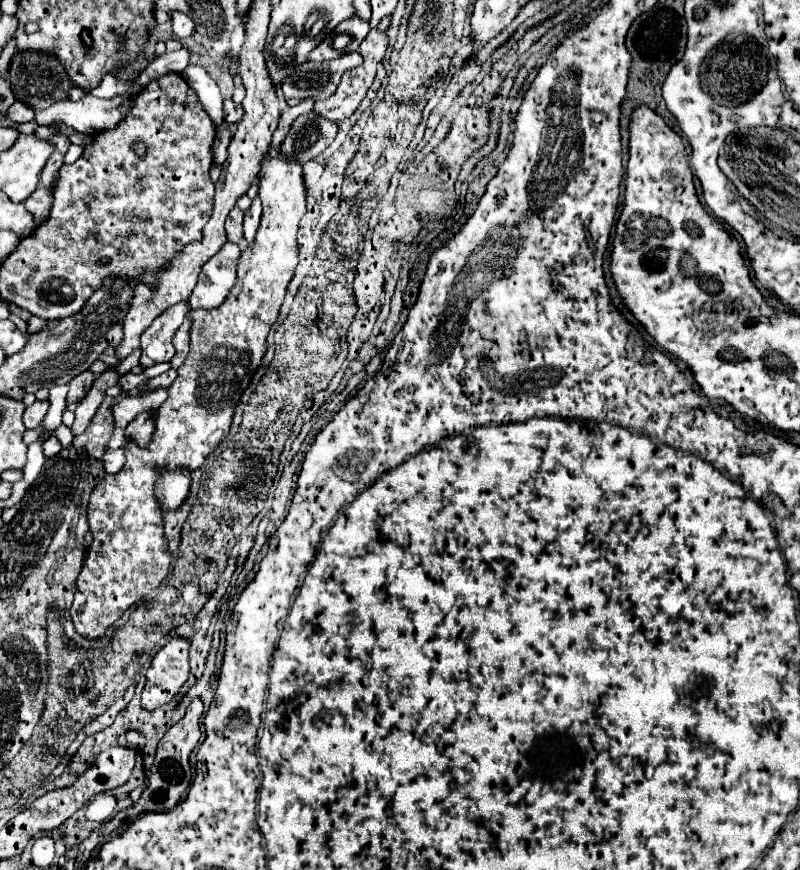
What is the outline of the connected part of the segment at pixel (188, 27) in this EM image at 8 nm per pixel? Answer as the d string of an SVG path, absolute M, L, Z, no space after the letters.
M171 12L171 22L173 22L173 32L175 32L175 36L177 38L189 38L193 32L195 32L195 24L193 24L193 20L187 16L187 14L183 14L183 12Z

